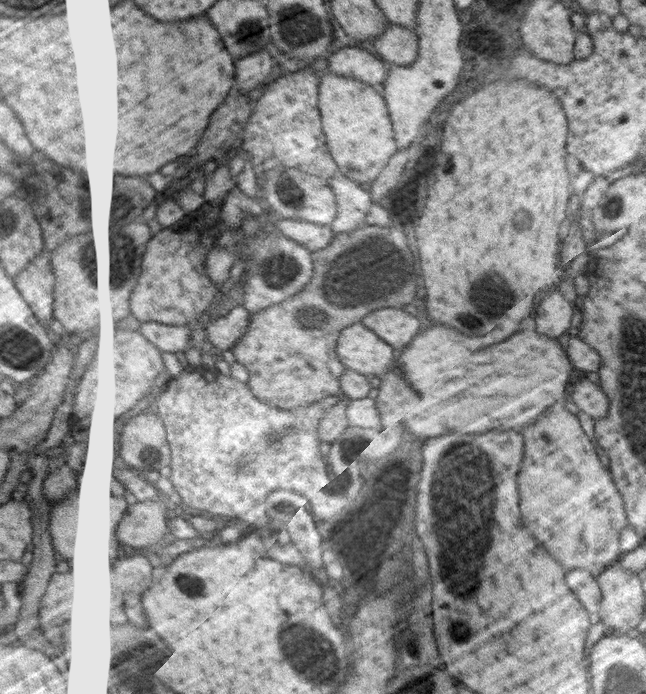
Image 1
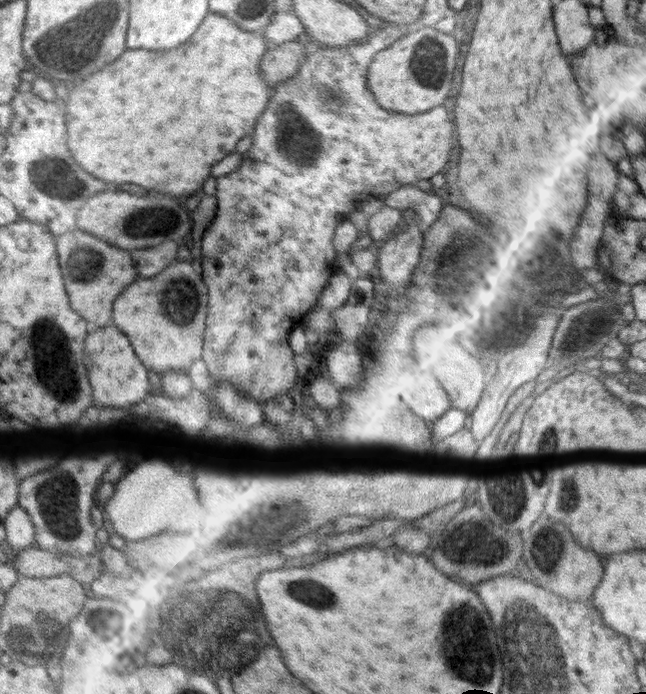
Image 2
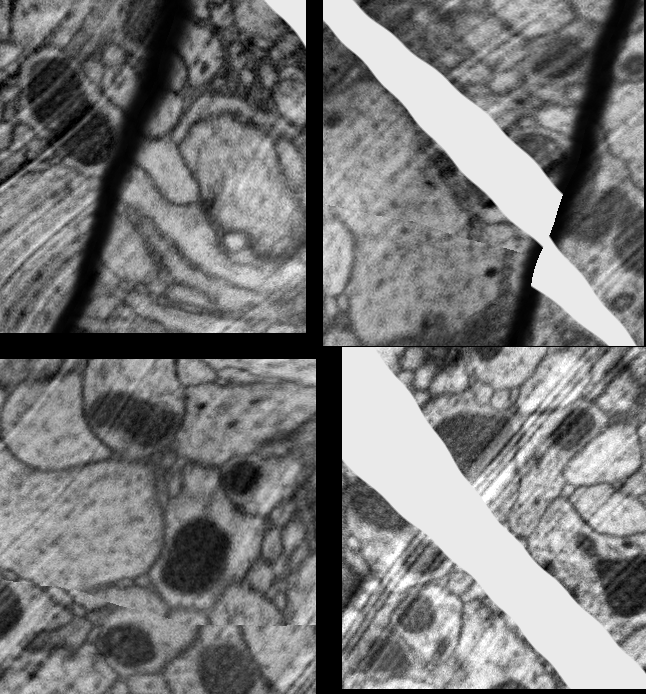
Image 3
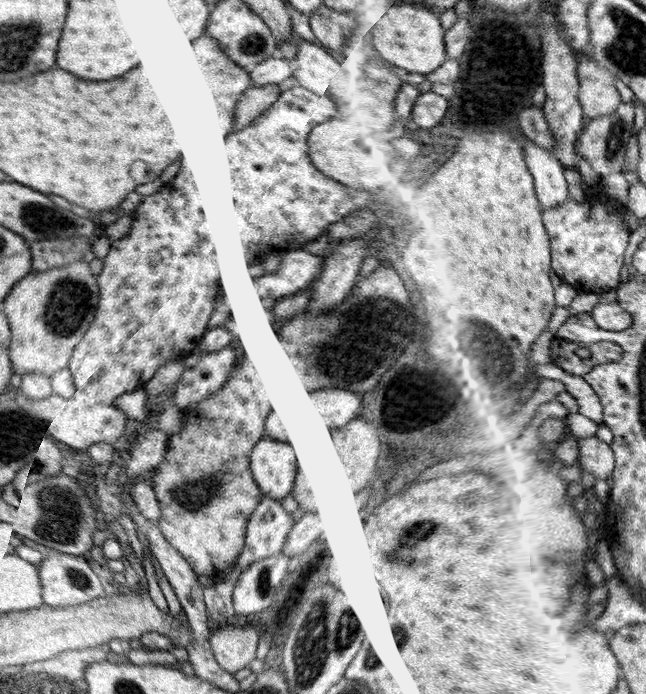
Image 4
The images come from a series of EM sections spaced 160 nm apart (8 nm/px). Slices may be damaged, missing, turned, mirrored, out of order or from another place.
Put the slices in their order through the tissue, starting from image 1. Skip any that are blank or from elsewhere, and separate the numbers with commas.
1, 4, 2, 3

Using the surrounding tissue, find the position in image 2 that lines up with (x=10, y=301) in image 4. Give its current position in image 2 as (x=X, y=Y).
(x=122, y=310)

